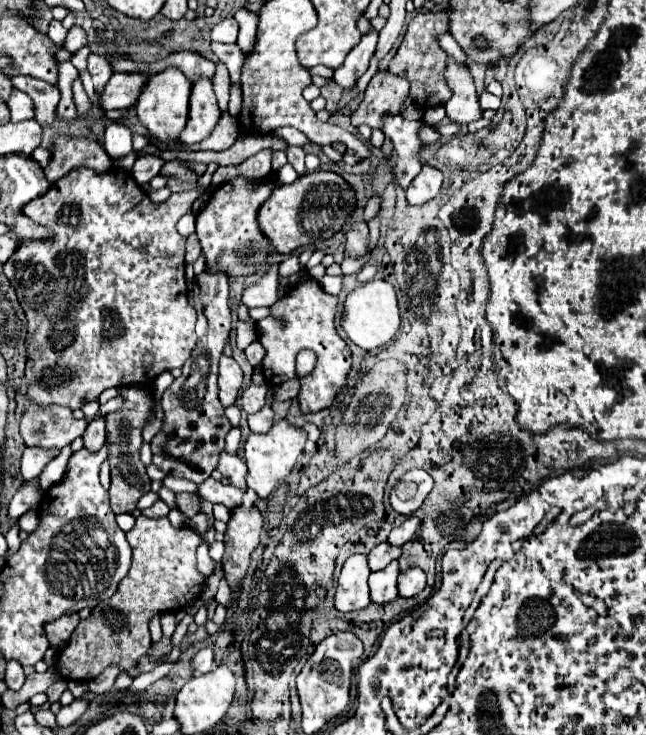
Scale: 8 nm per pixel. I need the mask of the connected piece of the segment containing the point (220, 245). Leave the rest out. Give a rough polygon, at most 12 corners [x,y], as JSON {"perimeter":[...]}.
{"perimeter":[[234,176],[196,214],[206,272],[268,272],[258,226],[276,178]]}

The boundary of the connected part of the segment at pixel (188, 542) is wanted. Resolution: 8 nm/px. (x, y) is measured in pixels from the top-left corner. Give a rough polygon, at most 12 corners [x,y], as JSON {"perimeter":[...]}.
{"perimeter":[[138,516],[130,572],[58,654],[66,680],[150,654],[150,616],[200,598],[200,538]]}

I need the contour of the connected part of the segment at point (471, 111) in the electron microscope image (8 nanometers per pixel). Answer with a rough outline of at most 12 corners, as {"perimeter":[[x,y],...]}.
{"perimeter":[[448,58],[446,80],[454,92],[444,106],[456,124],[480,120],[482,108],[470,70]]}

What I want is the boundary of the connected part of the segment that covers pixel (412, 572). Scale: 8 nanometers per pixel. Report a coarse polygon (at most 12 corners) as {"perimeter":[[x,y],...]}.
{"perimeter":[[408,568],[398,576],[398,592],[412,598],[426,588],[426,574]]}

